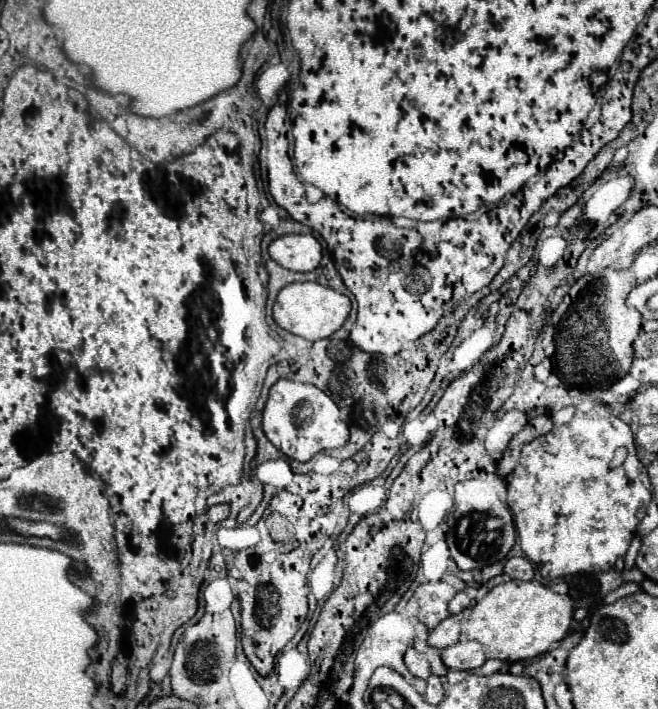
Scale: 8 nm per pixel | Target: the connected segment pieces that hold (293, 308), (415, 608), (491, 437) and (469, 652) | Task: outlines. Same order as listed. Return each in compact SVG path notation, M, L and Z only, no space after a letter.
M292 283L286 285L278 295L274 305L274 319L280 327L284 327L294 335L300 335L308 341L320 341L328 339L344 325L350 309L352 301L344 293L338 293L320 283Z
M446 581L424 583L414 591L406 609L412 615L416 615L422 623L426 623L430 629L436 629L444 619L450 617L446 605L456 593L458 591Z
M512 409L508 413L504 413L488 431L486 435L486 449L490 453L494 451L504 451L508 441L528 423L528 415L524 411Z
M460 641L456 645L448 645L442 651L442 661L450 669L478 669L486 663L486 647L478 641Z

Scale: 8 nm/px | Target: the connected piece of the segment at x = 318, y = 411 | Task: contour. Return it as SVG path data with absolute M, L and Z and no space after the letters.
M280 379L270 389L270 399L264 409L262 429L274 447L278 447L286 457L300 463L312 459L320 451L338 449L346 445L350 437L348 425L340 417L340 409L326 393L316 389L314 385L286 381L286 379Z

